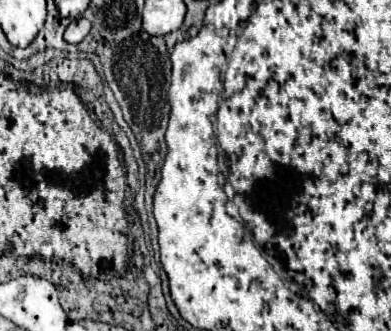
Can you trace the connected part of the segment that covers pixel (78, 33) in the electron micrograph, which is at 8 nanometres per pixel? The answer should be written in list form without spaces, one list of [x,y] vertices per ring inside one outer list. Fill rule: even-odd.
[[[77,18],[73,20],[67,30],[65,30],[65,40],[71,44],[79,44],[91,30],[91,22],[87,18]]]

